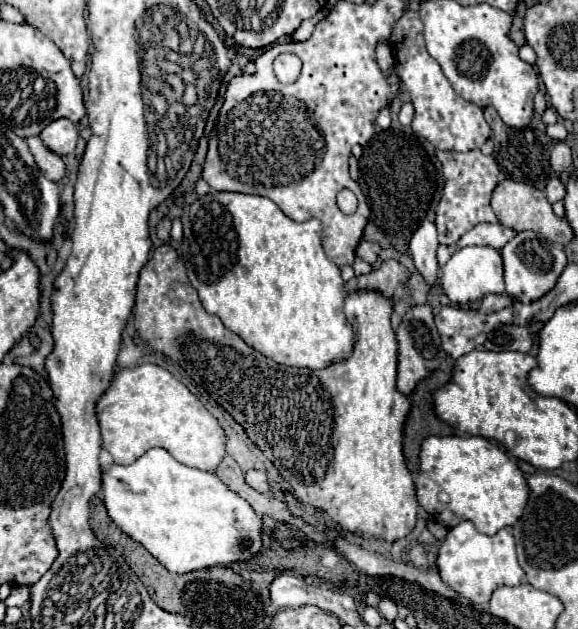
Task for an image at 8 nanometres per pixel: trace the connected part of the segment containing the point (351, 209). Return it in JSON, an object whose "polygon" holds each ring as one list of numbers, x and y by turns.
{"polygon":[[342,190,339,192,336,201,340,210,346,214,354,213,358,207,358,200,350,190]]}

